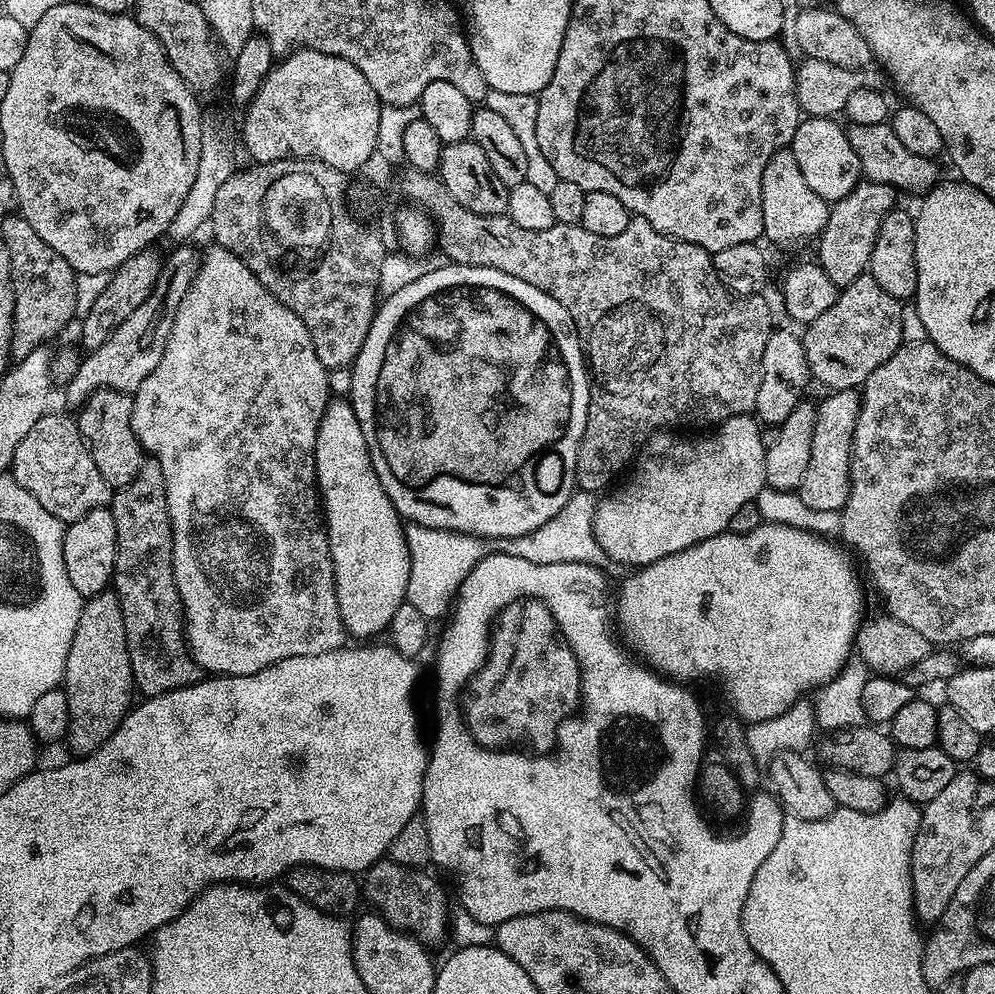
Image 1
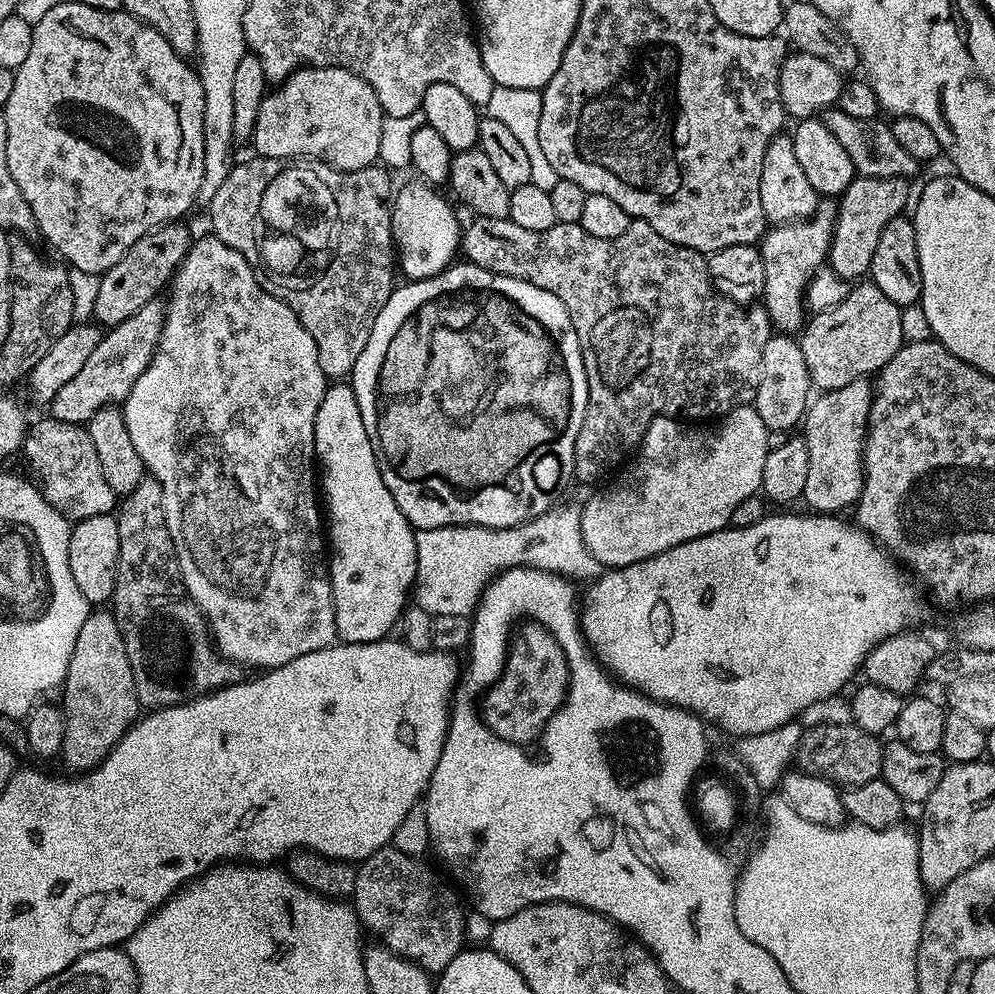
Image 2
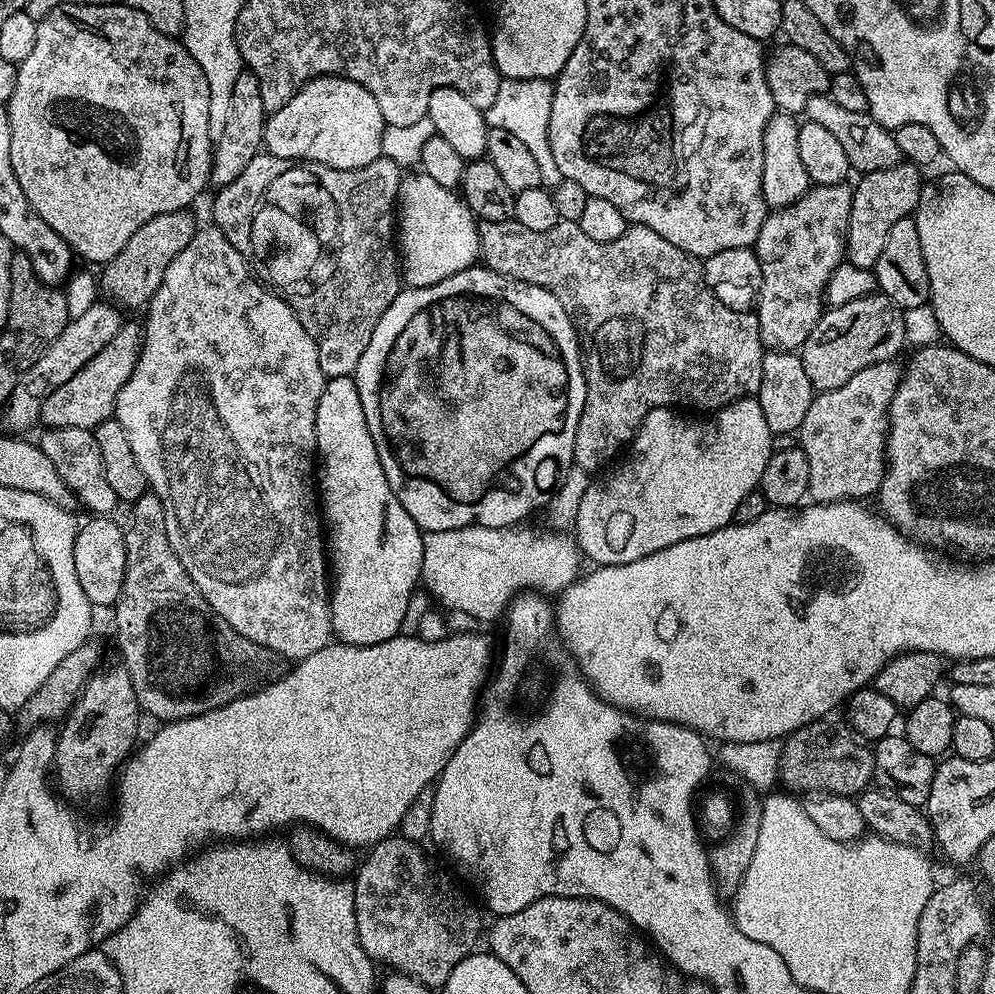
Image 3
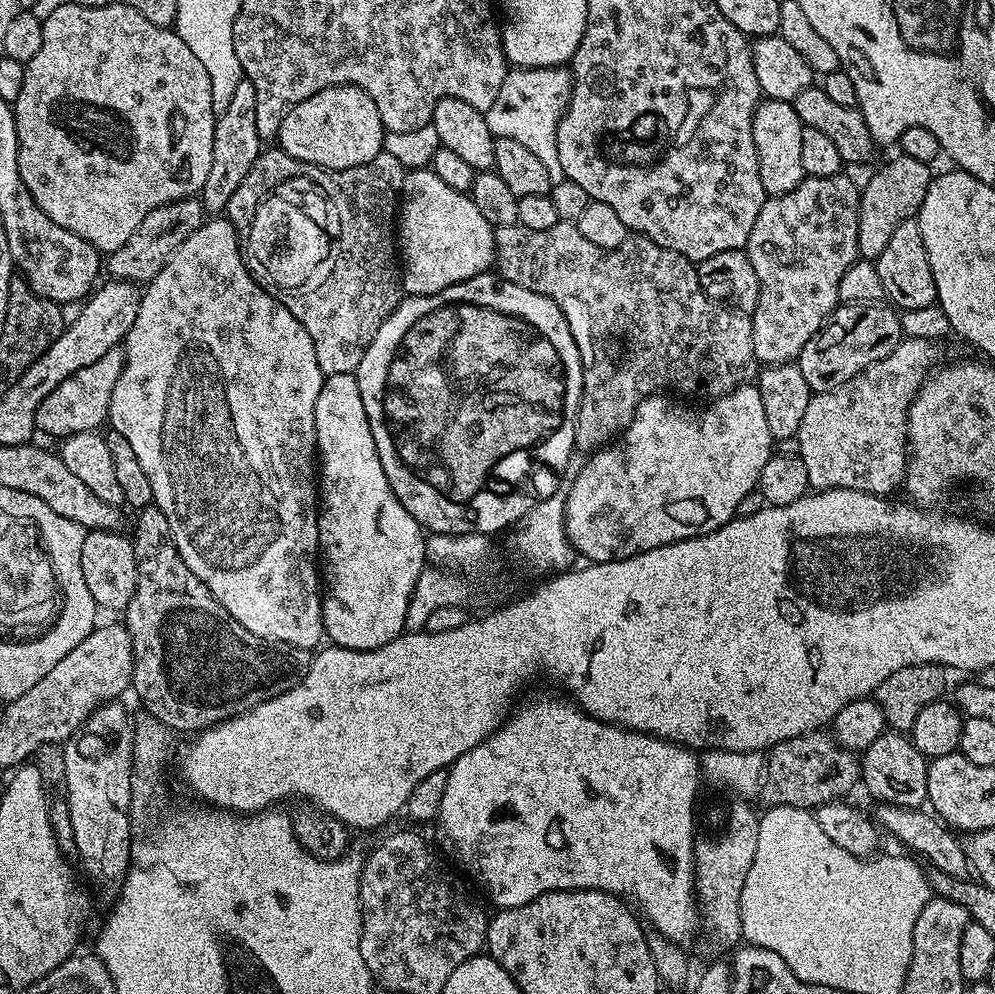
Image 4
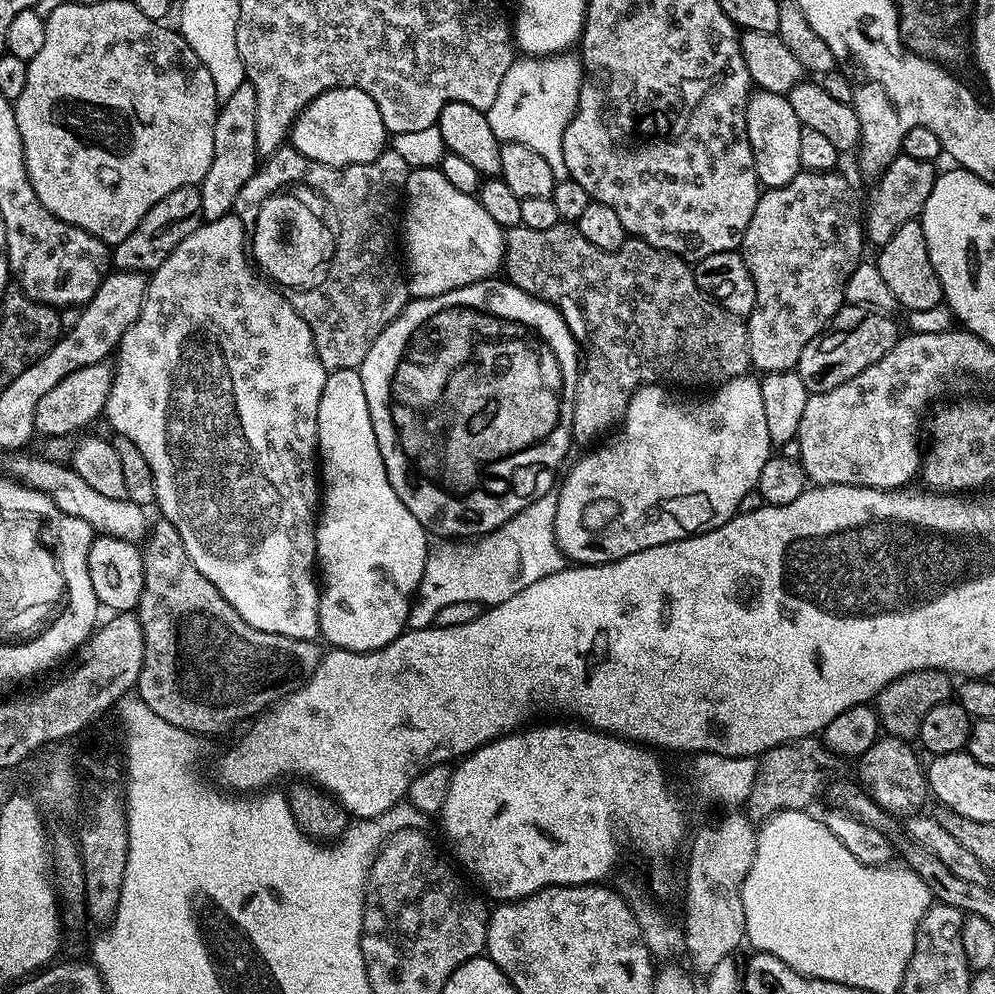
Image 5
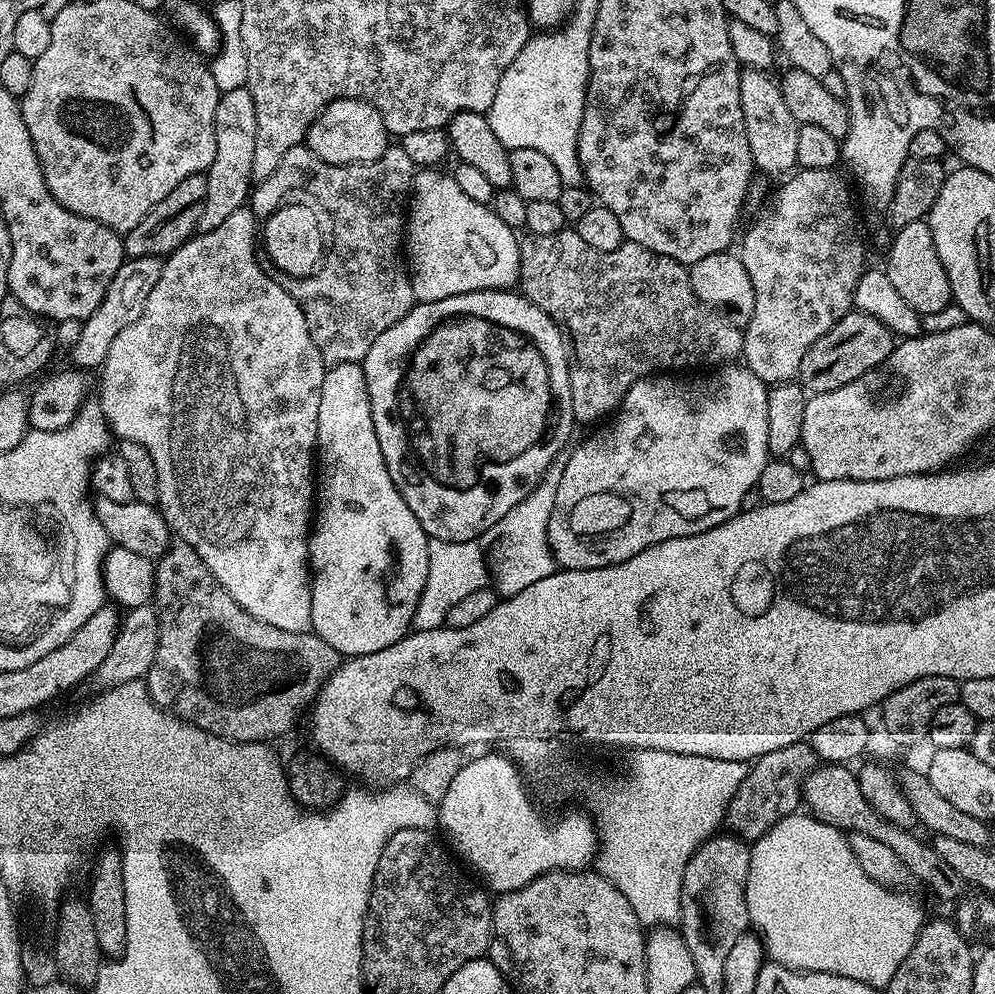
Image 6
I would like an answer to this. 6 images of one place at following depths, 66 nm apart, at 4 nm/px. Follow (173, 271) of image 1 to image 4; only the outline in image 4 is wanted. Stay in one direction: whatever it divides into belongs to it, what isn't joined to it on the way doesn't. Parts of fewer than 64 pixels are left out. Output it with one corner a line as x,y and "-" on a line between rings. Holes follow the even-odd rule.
117,346
106,350
98,362
78,370
66,382
54,386
46,398
42,398
42,406
36,411
36,432
45,432
48,436
63,438
73,436
79,432
94,432
103,425
108,418
110,406
110,394
114,394
114,382
124,369
124,349

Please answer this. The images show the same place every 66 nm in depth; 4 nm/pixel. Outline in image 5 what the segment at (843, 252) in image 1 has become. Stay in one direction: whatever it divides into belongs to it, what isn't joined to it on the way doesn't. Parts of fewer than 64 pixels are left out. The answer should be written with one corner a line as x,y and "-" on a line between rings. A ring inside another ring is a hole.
901,154
894,157
888,167
879,173
877,180
880,181
872,192
872,201
866,204
866,240
869,245
882,246
890,242
898,226
919,217
920,211
926,206
926,198
930,198
930,190
934,190
938,175
936,167
933,162
918,162
918,158

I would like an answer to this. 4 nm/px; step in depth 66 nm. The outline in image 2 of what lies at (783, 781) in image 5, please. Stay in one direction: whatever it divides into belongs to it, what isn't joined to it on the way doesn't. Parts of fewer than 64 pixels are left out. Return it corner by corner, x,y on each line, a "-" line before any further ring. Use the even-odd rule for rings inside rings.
816,724
800,737
798,764
805,772
826,774
827,779
845,789
881,779
885,745
857,724

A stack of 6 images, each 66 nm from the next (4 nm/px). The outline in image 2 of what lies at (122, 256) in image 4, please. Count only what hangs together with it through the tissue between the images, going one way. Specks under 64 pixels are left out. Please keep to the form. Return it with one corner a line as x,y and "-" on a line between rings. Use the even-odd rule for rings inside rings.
184,222
163,224
161,228
150,230
138,238
138,242
134,242
134,246
130,246
130,250
126,250
126,254
122,254
122,258
118,258
118,262
114,262
114,266
100,276
98,296
94,298
92,312
95,323
105,329
116,328
126,322
130,314
138,314
146,302
157,299
169,287
184,255
192,247
193,239
193,233
188,233

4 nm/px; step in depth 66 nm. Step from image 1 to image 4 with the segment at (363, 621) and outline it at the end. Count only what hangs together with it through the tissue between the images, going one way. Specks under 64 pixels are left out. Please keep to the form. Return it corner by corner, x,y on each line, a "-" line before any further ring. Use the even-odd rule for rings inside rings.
353,373
325,376
322,390
318,390
318,402
314,406
314,426
316,427
316,451
318,453
318,488
322,493
319,501
320,547
322,564
328,567
326,572
326,595
324,601
324,630
327,639
338,648
353,648
361,652
371,648
380,648
388,644
394,637
405,631
406,610
412,597
414,586
420,577
420,571
426,567
426,532
413,516
402,506
402,502
394,494
390,482
386,478
386,470
382,470
382,462
378,458
378,450
374,446
374,434
370,434
370,422
366,418
366,406
362,406
362,394
358,390
358,382

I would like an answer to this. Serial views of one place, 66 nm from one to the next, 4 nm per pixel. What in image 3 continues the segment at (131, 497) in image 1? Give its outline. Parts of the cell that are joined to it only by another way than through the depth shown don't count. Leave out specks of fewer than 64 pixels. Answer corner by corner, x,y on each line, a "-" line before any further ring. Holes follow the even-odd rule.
149,490
142,494
142,498
138,498
135,504
131,505
130,512
132,517
129,518
128,524
124,528
124,545
126,546
126,578
122,582
122,594
116,599
114,611
116,611
116,640
120,643
120,656
122,666
130,674
130,682
134,686
134,694
137,702
140,703
141,713
157,716
157,721
171,722
173,720
185,720
186,718
194,718
198,714
206,714
215,708
226,706
230,702
234,702
238,698
248,696
251,692
258,692
261,688
265,688
272,681
280,679
285,671
286,664
276,653
271,652
269,648
263,648
260,644
250,642
245,636
239,636
238,633
228,623
224,621
219,614
210,606
210,602
206,602
206,598
198,590
198,586
194,586
194,582
190,578
190,574
186,574
186,566
182,566
182,562
178,558
178,554
174,554
174,546
170,546
170,538
166,534
166,514
162,502
156,496
156,493

